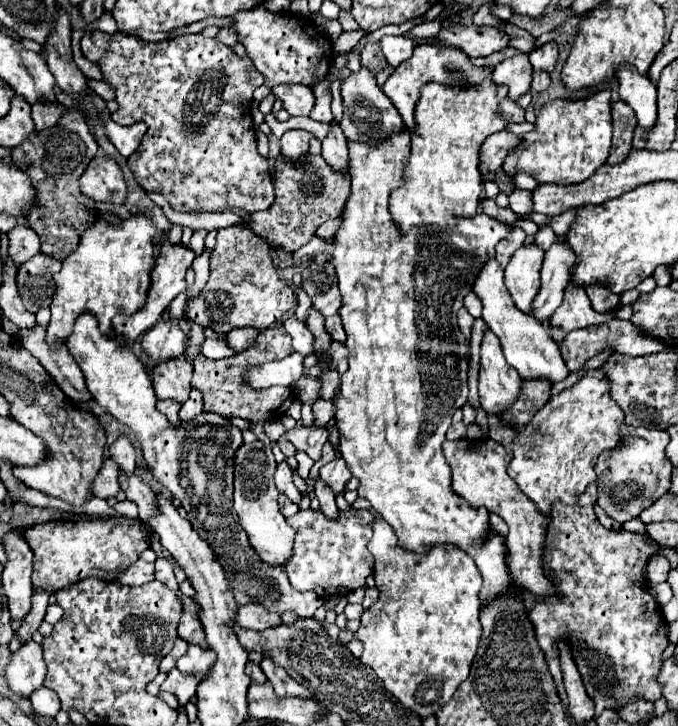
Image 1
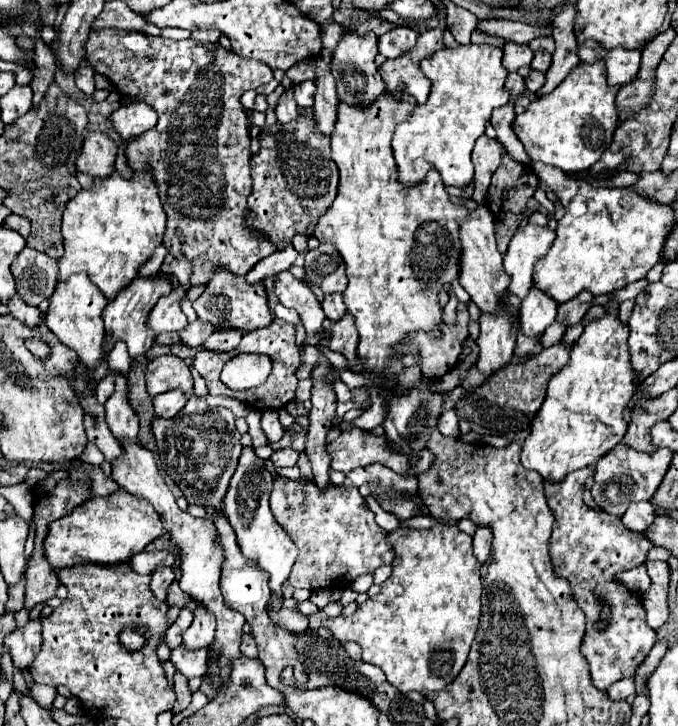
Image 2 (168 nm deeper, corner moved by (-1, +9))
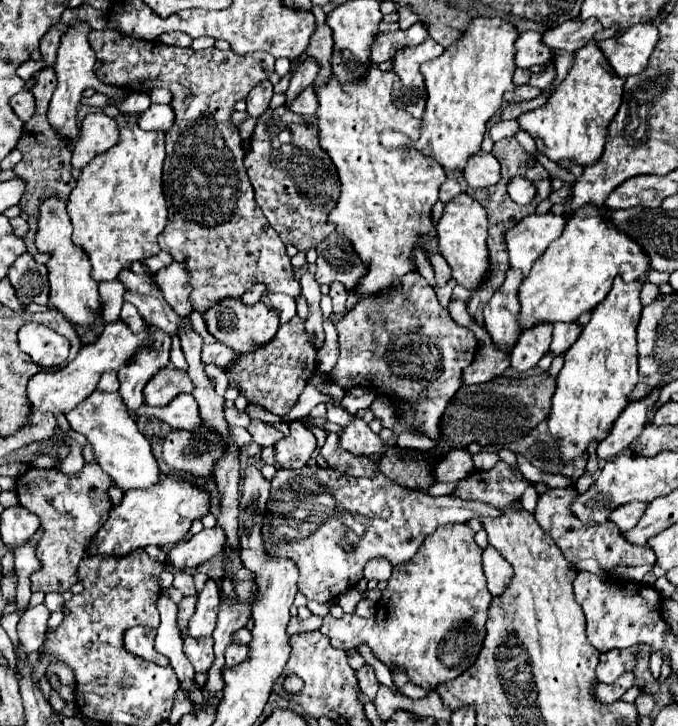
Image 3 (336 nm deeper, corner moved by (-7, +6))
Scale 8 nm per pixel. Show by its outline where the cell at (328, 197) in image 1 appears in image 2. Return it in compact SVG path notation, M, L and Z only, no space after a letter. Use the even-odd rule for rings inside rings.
M297 118L291 126L275 124L261 134L261 150L251 160L255 178L249 198L247 222L269 234L277 250L291 244L295 234L311 234L327 208L337 198L339 170L331 158L329 138L315 128L313 118Z

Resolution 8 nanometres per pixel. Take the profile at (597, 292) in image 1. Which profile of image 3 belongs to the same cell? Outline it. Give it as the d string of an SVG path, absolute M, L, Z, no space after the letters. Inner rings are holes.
M573 323L573 325L553 325L553 341L551 341L549 353L553 357L563 355L577 341L579 333L581 333L581 327L577 323Z

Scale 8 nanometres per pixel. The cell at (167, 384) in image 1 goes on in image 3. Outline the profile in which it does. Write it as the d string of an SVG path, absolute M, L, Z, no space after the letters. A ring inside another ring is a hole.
M161 369L143 389L145 405L151 407L165 407L169 401L173 401L179 393L193 391L193 383L189 381L189 375L185 371L177 369Z

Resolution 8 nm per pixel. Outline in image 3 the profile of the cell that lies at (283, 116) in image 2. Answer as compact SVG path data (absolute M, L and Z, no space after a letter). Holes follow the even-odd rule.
M307 57L307 59L295 69L295 73L293 73L293 77L291 77L289 89L287 89L287 93L285 93L285 95L287 95L287 101L291 101L293 95L297 95L297 93L301 93L303 89L307 89L309 85L313 85L317 73L319 73L319 63L317 63L313 57Z

